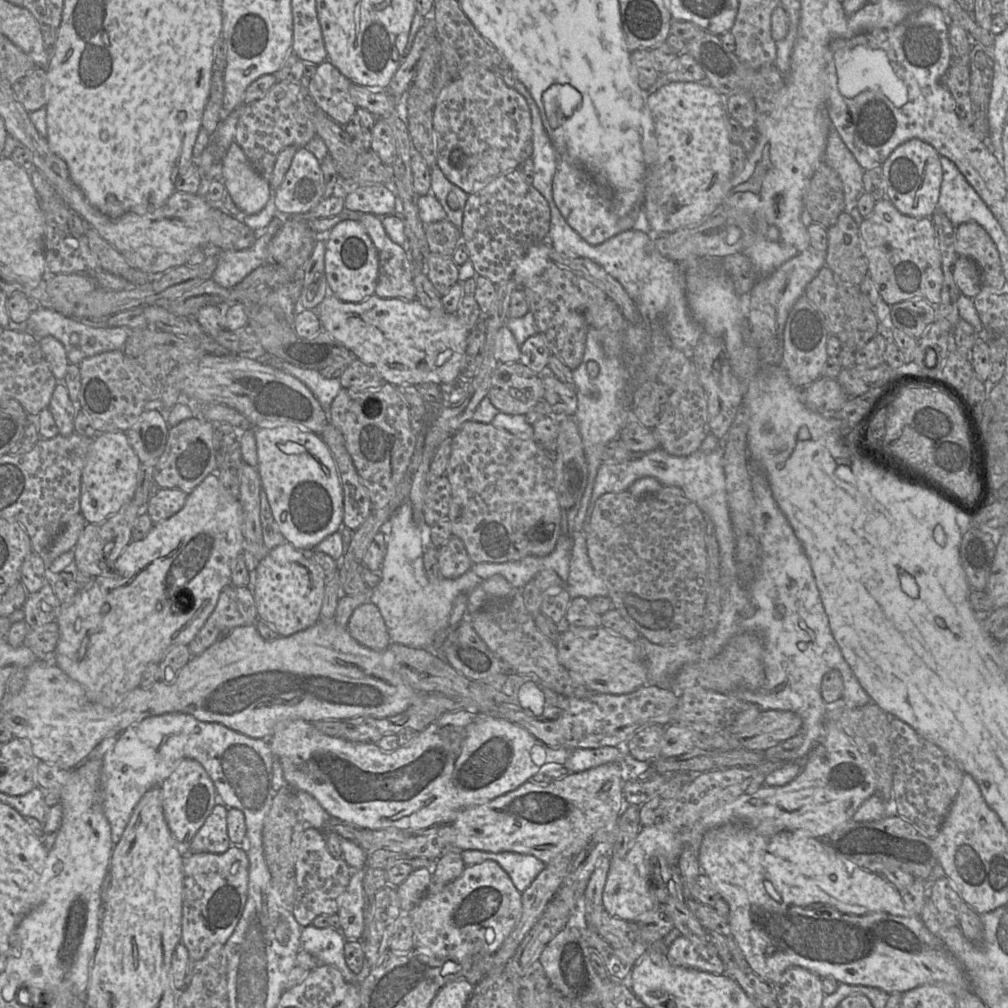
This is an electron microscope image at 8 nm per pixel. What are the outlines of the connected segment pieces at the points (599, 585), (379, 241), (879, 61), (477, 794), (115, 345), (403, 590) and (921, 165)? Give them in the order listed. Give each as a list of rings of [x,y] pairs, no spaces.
[[[574,531],[570,572],[565,588],[571,599],[584,597],[589,600],[595,596],[609,596],[609,590],[604,580],[592,566],[583,531]]]
[[[363,213],[359,222],[378,251],[379,275],[374,294],[380,298],[415,300],[413,264],[407,247],[393,242],[375,215]]]
[[[864,46],[842,48],[834,53],[833,61],[836,68],[838,90],[842,96],[852,98],[862,91],[875,90],[888,98],[895,107],[901,107],[907,102],[907,88],[894,74],[883,50]]]
[[[457,710],[442,714],[424,731],[407,745],[398,747],[392,752],[383,751],[376,743],[351,742],[344,738],[331,737],[320,732],[313,723],[302,719],[287,720],[275,727],[273,735],[268,739],[271,751],[277,758],[283,770],[287,785],[295,790],[305,791],[313,796],[322,808],[331,816],[353,823],[361,828],[379,830],[385,828],[398,829],[429,829],[443,824],[452,824],[458,814],[466,808],[486,803],[498,796],[511,792],[535,776],[545,764],[559,764],[564,766],[572,750],[567,748],[551,748],[533,736],[522,726],[501,718],[496,714],[484,714],[479,711]]]
[[[39,307],[31,312],[25,323],[25,329],[36,339],[41,339],[45,336],[56,338],[64,346],[69,363],[77,365],[85,358],[103,352],[122,350],[132,332],[132,329],[124,326],[108,327],[104,323],[91,323],[87,320],[69,318],[53,309],[44,307]]]
[[[409,501],[396,510],[380,531],[387,536],[386,554],[379,574],[380,581],[371,589],[368,601],[379,609],[391,643],[441,655],[441,645],[451,631],[449,617],[453,601],[461,593],[469,596],[483,579],[470,569],[455,579],[441,577],[435,583],[429,582],[423,564],[423,530],[413,520]]]
[[[910,139],[895,148],[881,165],[885,179],[885,198],[903,215],[931,218],[937,210],[942,181],[940,155],[926,142]]]

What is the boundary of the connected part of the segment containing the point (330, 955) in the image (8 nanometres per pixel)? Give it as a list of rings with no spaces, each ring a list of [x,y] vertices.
[[[313,925],[302,928],[301,949],[314,956],[319,964],[338,968],[347,982],[359,985],[358,975],[350,970],[345,961],[345,943],[341,928],[317,928]]]

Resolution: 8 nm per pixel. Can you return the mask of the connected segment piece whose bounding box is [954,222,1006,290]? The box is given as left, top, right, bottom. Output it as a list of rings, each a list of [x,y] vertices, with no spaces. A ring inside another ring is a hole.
[[[965,222],[955,227],[954,249],[958,256],[973,260],[979,268],[981,286],[1001,290],[1006,282],[997,248],[976,222]]]

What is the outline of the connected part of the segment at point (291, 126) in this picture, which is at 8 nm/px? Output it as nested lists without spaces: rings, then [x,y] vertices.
[[[278,81],[266,95],[245,106],[238,119],[235,141],[241,146],[255,170],[270,181],[278,154],[287,146],[306,147],[316,133],[318,106],[300,82]]]

